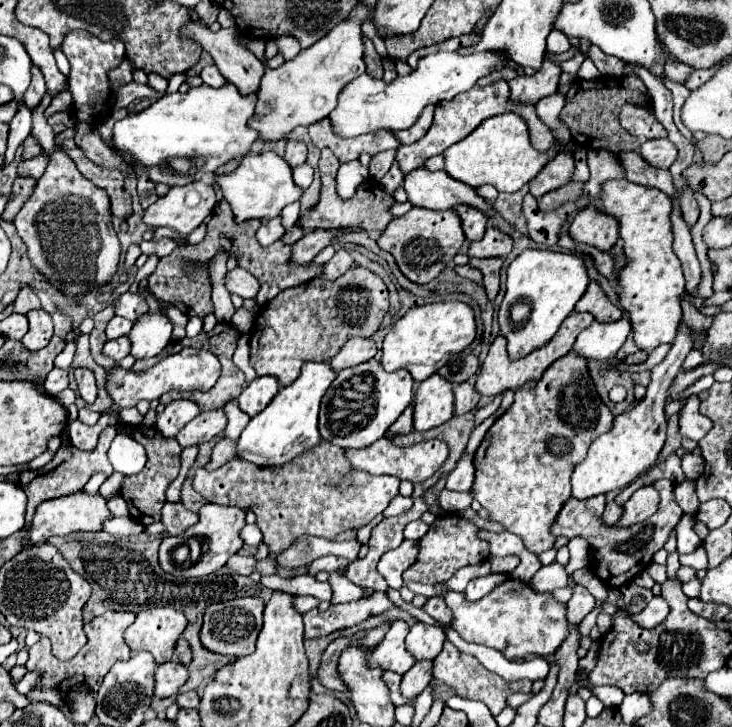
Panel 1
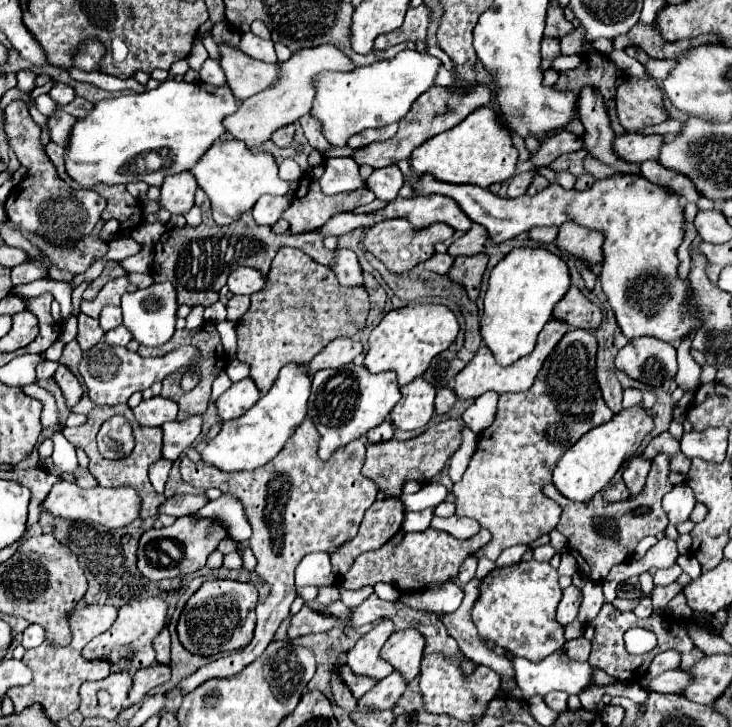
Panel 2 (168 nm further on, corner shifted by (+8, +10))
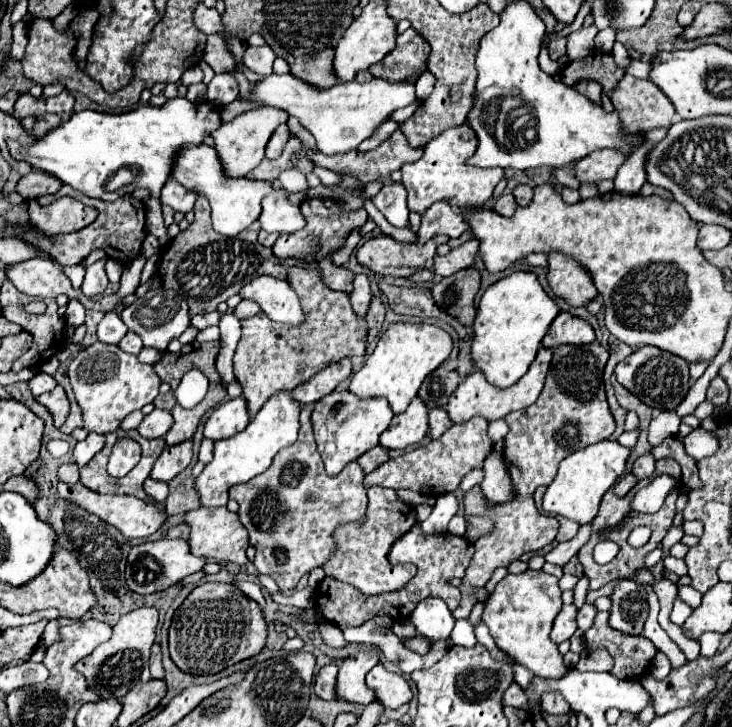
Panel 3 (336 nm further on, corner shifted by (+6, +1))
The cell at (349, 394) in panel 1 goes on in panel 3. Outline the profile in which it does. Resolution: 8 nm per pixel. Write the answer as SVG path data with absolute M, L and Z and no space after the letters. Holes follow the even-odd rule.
M333 391L315 403L311 421L317 447L329 475L337 475L347 463L379 445L379 435L389 427L393 411L385 399L359 399L349 391Z

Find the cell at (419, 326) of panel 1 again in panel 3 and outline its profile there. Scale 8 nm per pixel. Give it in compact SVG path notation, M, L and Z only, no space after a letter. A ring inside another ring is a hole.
M393 323L381 335L375 351L365 365L351 377L349 391L359 399L383 397L395 415L403 413L417 395L423 379L435 371L451 353L451 337L443 329L427 323Z

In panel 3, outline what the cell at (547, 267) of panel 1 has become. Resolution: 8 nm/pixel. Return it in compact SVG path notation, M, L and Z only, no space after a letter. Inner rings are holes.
M515 271L509 277L499 279L483 293L477 307L471 347L475 367L485 375L485 379L489 379L491 385L499 389L515 385L527 373L541 347L541 339L557 315L559 307L543 291L535 273Z

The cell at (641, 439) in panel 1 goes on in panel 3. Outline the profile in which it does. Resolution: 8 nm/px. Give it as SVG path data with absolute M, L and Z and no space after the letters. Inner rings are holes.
M609 439L571 453L567 459L561 461L557 477L547 487L547 493L543 497L543 509L551 515L563 515L579 525L591 523L593 517L597 515L601 497L623 475L629 453L631 449L619 445L617 441L609 441Z

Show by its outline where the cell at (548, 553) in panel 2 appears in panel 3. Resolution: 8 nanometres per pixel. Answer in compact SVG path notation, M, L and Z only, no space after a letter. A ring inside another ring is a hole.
M591 523L579 527L577 535L575 535L571 541L559 543L555 549L551 549L551 551L545 555L545 561L563 567L563 565L565 565L565 563L567 563L567 561L569 561L569 559L571 559L571 557L573 557L585 543L587 543L589 535L591 535Z

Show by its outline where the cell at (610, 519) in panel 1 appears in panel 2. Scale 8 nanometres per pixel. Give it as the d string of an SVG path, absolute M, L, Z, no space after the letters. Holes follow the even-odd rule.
M619 480L617 484L605 488L605 490L603 490L603 498L605 498L607 502L621 502L621 500L629 498L629 492L627 492L627 488L625 488L625 482Z

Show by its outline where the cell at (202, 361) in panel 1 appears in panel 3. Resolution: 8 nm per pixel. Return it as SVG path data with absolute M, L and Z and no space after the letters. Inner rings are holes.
M95 341L79 351L73 357L67 375L75 399L81 405L85 429L101 435L115 431L131 411L143 409L147 403L153 403L161 385L161 379L151 365L139 363L135 355L121 351L117 345L107 345L101 341Z

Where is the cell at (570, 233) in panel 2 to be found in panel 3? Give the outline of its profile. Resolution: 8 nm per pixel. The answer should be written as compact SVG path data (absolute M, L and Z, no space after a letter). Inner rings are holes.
M553 251L547 255L549 259L549 271L547 281L553 293L561 299L565 299L573 307L587 305L597 297L597 289L583 267L565 255Z

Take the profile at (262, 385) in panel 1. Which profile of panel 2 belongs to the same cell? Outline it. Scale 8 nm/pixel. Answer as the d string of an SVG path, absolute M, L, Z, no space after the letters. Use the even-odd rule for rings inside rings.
M243 378L235 382L227 392L221 394L217 400L217 410L221 420L233 420L239 418L243 412L247 412L257 400L261 398L259 388L251 378Z

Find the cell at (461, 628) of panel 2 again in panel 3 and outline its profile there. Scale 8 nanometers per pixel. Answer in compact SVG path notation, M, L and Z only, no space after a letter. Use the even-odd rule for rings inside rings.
M513 683L505 695L503 695L503 705L509 705L509 707L515 707L515 709L523 709L527 711L527 695L523 695L523 689Z

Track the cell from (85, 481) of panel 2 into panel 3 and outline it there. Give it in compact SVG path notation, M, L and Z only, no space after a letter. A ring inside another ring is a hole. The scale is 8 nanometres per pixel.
M75 463L64 464L58 470L59 481L75 485L80 480L80 469Z

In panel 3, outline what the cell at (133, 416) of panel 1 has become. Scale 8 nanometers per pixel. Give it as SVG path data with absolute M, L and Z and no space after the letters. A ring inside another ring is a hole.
M155 409L153 413L145 415L137 431L141 433L141 437L163 437L171 429L171 425L173 425L173 415L169 411Z

